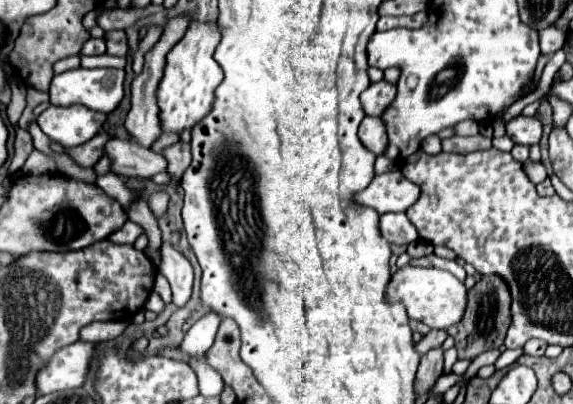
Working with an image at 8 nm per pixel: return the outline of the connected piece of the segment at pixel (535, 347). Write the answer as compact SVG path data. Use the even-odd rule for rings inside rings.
M531 338L527 344L525 344L525 354L531 354L531 356L543 356L545 354L545 348L547 348L547 342L539 340L539 338Z

